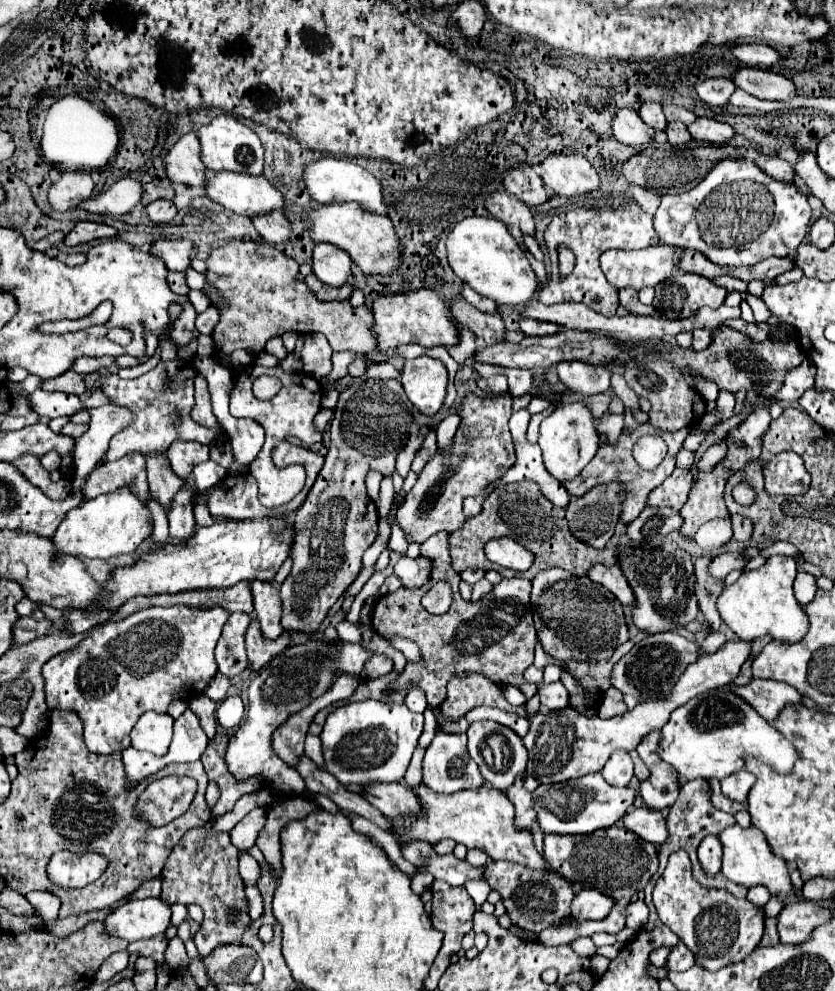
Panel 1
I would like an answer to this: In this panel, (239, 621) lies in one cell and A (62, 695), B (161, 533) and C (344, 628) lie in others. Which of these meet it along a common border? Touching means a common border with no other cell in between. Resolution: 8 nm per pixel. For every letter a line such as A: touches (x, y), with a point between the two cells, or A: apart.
A: touches (217, 641)
B: apart
C: apart

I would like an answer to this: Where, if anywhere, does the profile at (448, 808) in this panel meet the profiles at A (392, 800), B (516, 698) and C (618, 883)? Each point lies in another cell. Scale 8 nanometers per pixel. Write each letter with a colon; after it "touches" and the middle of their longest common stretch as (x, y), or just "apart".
A: touches (409, 814)
B: apart
C: touches (545, 861)

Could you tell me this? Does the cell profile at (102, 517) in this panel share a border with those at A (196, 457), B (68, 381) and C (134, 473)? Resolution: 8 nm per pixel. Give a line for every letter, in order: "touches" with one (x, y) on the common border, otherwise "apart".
A: apart
B: apart
C: touches (117, 490)

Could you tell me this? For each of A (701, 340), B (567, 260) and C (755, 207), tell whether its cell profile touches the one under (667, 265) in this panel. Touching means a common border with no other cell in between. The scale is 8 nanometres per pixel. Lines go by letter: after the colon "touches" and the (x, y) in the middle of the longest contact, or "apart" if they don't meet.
A: apart
B: apart
C: touches (672, 246)

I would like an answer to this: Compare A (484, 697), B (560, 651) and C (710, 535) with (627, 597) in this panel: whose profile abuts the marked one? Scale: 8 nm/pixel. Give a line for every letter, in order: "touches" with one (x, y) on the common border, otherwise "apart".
A: apart
B: touches (605, 588)
C: apart

